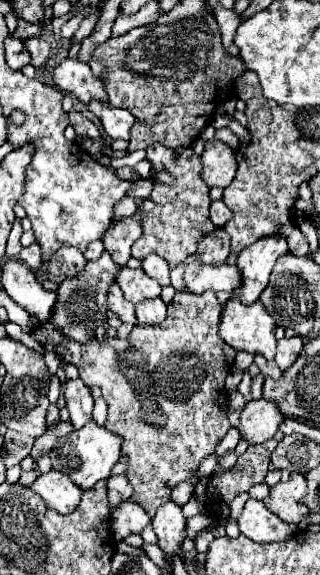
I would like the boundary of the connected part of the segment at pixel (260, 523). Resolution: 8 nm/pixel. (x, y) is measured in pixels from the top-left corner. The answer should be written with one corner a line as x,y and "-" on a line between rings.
248,500
240,518
238,528
254,542
286,542
296,534
292,524
282,522
272,514
260,500

